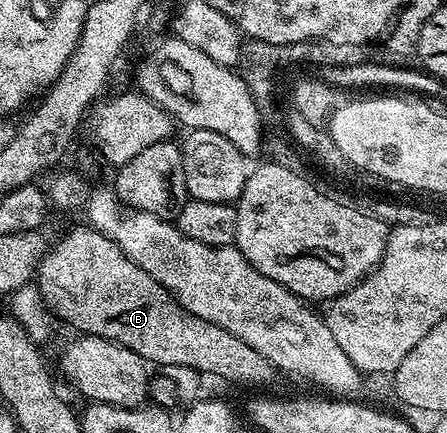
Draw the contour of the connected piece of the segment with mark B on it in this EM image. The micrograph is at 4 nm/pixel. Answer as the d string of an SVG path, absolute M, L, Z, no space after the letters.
M81 227L74 229L71 233L66 233L62 241L58 241L49 246L48 252L38 264L36 274L36 286L42 293L46 308L57 318L59 322L67 321L72 328L78 329L79 334L108 339L112 343L120 343L128 347L128 351L136 351L143 362L150 361L155 367L168 364L177 366L192 367L196 371L211 372L213 374L224 375L234 387L240 385L255 385L255 390L266 391L270 384L277 377L280 377L279 370L275 369L260 351L254 351L244 343L244 339L238 339L224 327L216 323L208 323L208 319L200 319L192 315L183 305L176 300L148 271L136 267L132 259L120 251L112 239L100 235L94 229Z

